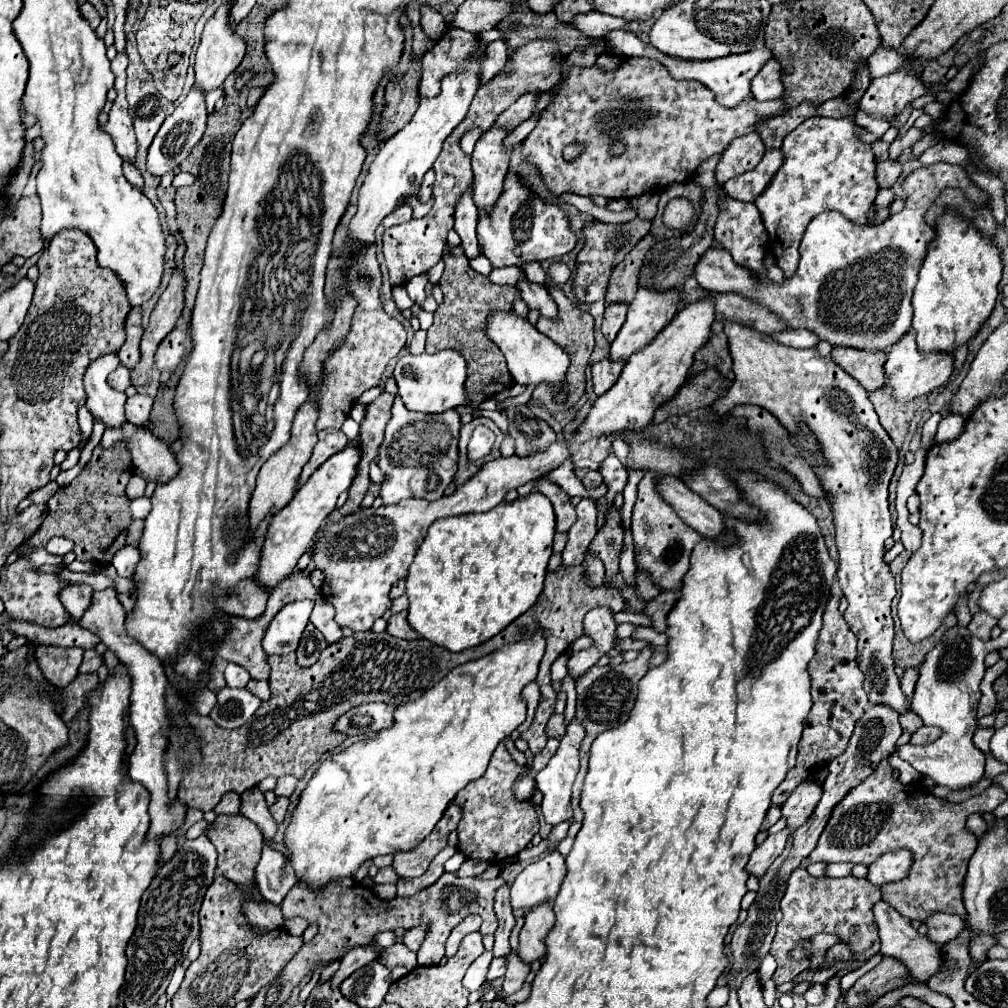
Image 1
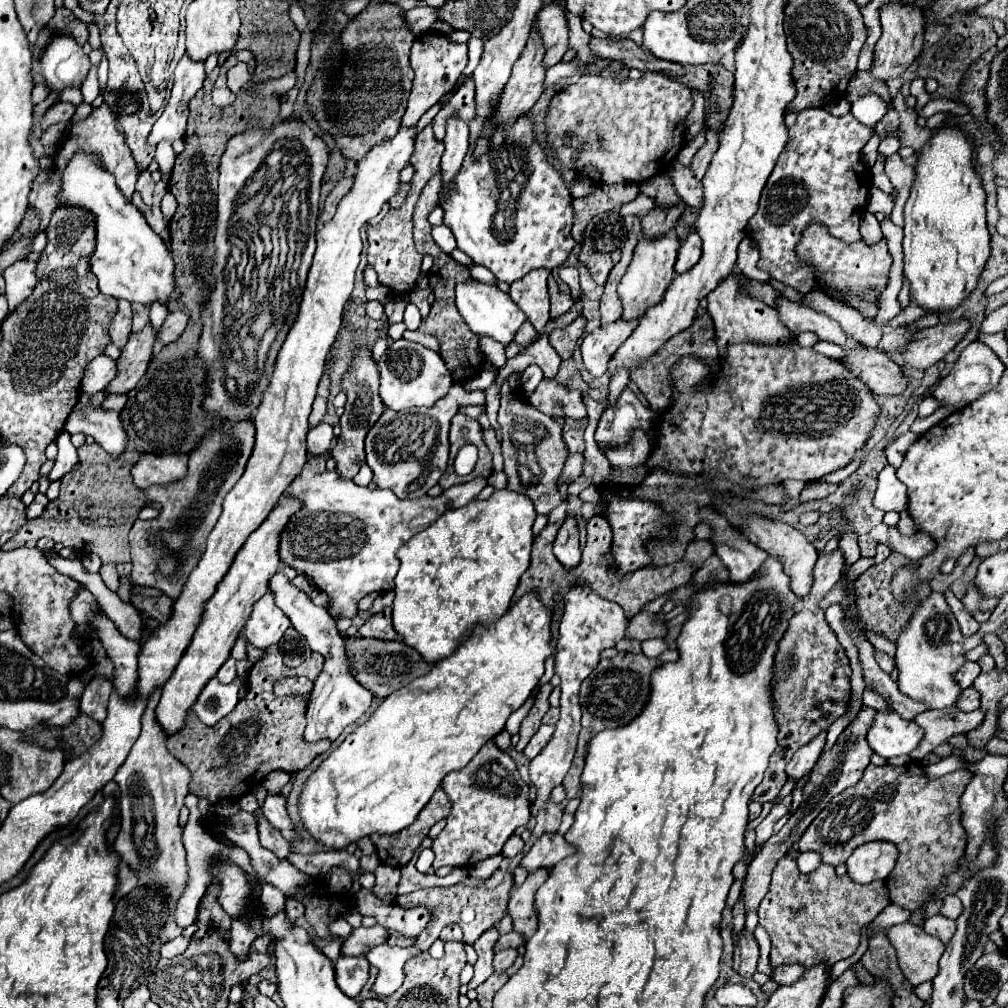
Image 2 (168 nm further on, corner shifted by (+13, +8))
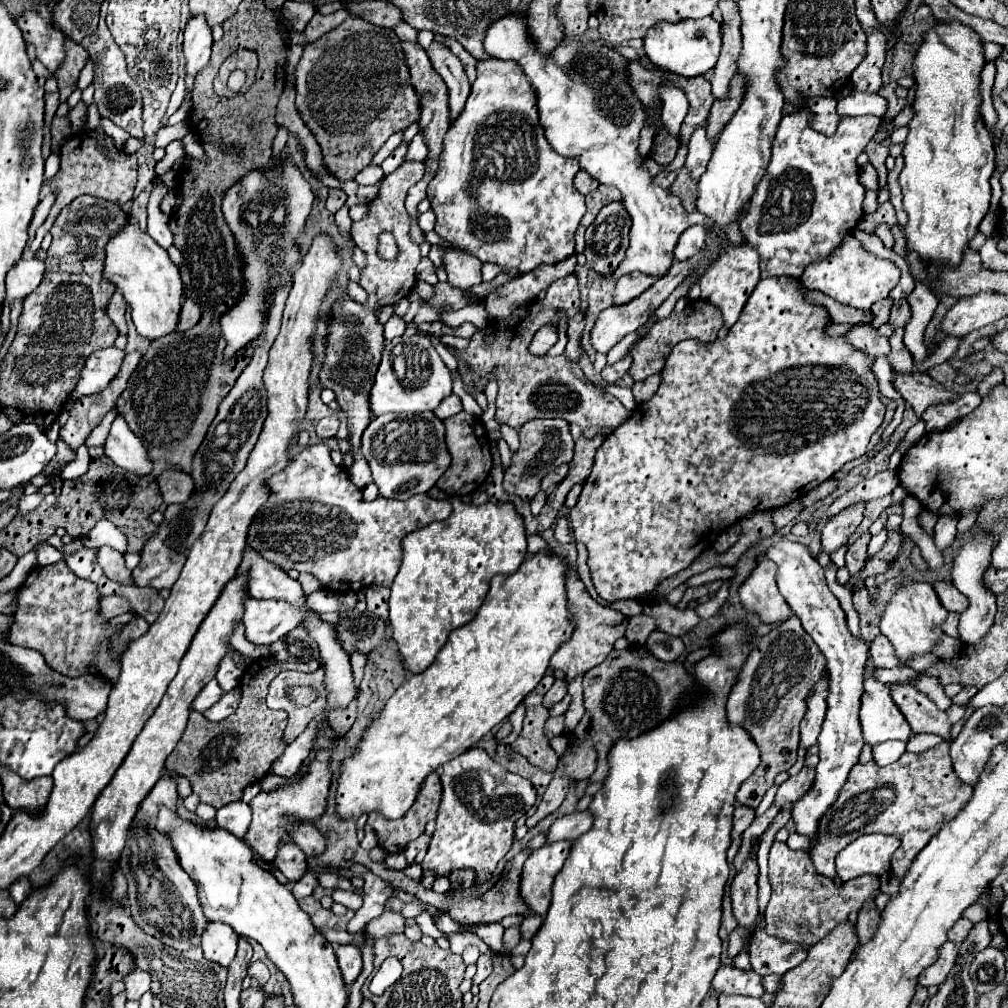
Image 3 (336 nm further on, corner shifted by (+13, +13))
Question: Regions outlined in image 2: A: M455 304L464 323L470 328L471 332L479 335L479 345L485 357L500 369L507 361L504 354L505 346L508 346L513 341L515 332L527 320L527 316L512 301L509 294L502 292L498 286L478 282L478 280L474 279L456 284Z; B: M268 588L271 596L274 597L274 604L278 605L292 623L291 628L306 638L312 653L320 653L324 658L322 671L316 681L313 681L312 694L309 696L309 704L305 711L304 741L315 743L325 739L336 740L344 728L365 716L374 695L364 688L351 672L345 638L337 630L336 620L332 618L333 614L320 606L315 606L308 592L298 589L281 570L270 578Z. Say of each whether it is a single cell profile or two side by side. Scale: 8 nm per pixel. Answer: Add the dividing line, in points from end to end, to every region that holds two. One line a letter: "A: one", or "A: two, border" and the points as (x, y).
A: two, border (479, 335), (491, 336), (504, 346)
B: one

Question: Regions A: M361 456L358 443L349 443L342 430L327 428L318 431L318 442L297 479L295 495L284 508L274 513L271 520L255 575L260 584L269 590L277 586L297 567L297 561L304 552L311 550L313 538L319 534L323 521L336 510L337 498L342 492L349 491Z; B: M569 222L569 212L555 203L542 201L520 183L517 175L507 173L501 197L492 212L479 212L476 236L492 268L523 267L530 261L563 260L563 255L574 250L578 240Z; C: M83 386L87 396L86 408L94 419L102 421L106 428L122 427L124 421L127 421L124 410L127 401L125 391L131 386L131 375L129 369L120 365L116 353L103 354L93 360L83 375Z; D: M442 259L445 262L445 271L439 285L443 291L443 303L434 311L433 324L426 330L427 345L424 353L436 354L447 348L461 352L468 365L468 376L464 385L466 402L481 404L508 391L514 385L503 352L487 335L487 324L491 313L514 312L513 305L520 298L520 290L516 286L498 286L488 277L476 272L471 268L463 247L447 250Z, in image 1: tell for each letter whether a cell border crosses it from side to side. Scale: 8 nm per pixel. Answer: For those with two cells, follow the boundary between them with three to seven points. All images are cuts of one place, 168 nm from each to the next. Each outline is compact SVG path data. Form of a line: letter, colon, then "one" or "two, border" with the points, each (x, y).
A: two, border (348, 443), (341, 450), (331, 455), (302, 486), (296, 489)
B: one
C: two, border (120, 365), (107, 377), (106, 381), (115, 390), (124, 393)
D: one

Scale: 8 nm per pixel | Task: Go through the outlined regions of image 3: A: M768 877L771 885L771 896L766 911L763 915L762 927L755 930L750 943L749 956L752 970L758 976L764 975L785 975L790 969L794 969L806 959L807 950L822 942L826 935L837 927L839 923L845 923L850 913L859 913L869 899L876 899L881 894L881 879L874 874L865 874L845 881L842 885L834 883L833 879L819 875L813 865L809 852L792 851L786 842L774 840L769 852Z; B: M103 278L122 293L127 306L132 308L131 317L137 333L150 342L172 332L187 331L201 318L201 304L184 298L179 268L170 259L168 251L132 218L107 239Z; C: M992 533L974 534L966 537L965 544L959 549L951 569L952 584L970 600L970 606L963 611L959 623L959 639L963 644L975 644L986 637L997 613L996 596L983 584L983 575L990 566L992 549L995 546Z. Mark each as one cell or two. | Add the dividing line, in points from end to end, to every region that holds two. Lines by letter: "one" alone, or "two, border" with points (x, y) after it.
A: two, border (762, 926), (768, 934), (775, 938), (788, 944), (799, 945), (806, 950)
B: two, border (184, 298), (180, 304), (175, 331)
C: one

